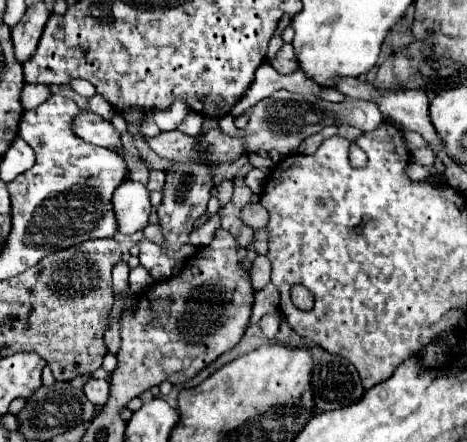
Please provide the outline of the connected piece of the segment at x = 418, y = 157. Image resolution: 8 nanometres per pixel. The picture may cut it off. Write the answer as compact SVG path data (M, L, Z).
M419 148L411 154L411 162L419 164L419 166L433 166L435 162L435 154L429 148Z

